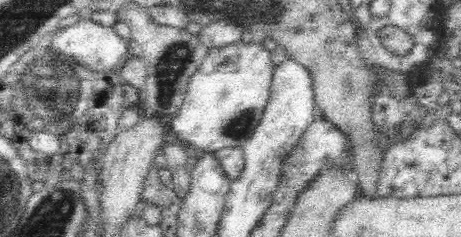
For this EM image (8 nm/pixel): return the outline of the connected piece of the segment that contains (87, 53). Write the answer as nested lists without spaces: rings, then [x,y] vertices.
[[[81,18],[74,25],[57,29],[50,47],[51,51],[69,55],[79,64],[97,71],[116,70],[129,57],[128,40],[119,36],[113,26],[101,25],[92,18]]]

